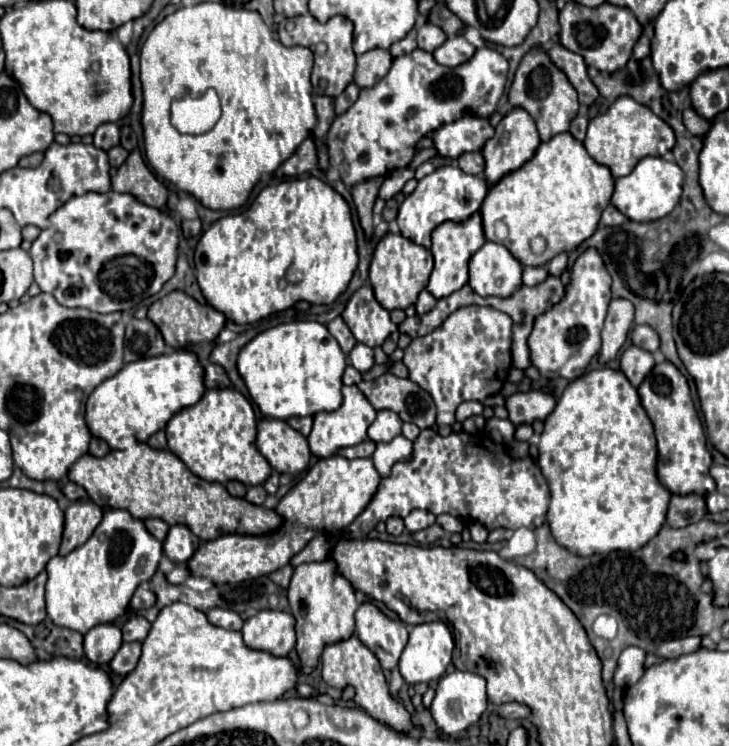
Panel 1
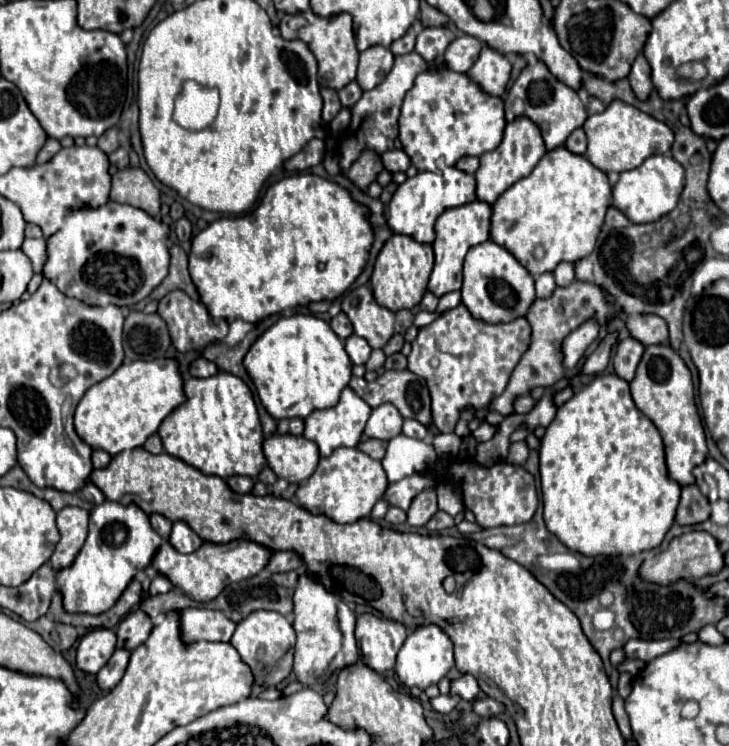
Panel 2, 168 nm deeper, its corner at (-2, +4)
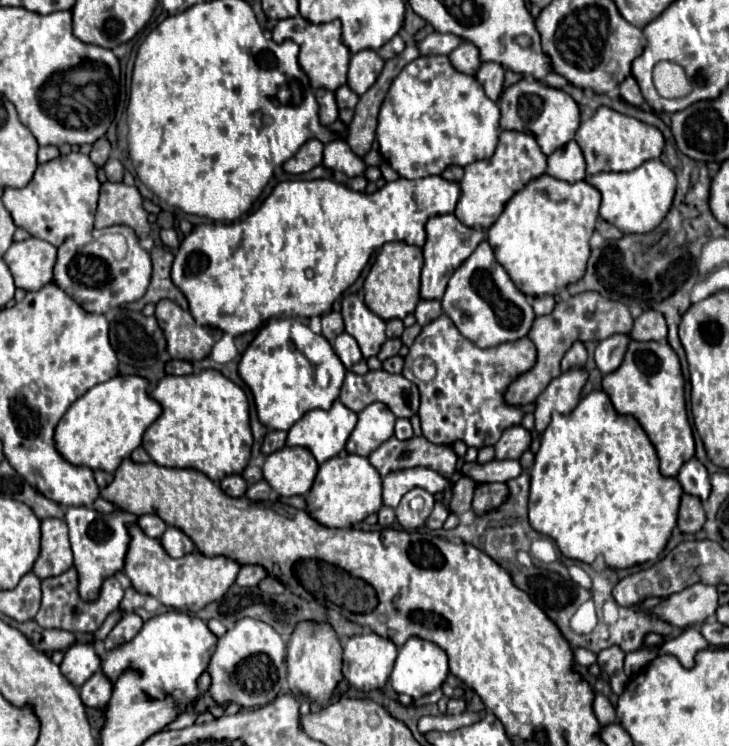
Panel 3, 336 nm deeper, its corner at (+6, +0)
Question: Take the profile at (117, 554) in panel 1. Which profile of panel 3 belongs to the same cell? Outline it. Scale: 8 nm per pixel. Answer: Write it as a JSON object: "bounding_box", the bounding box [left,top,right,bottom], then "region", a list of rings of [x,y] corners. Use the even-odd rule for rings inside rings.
{"bounding_box":[66,506,136,600],"region":[[[74,506],[66,510],[66,524],[70,528],[70,544],[74,552],[74,568],[80,576],[78,592],[82,600],[96,600],[100,596],[100,588],[108,576],[114,576],[124,568],[124,556],[128,554],[128,544],[132,536],[128,536],[128,526],[136,524],[136,516],[116,508],[110,514],[102,514],[98,510],[86,506]]]}

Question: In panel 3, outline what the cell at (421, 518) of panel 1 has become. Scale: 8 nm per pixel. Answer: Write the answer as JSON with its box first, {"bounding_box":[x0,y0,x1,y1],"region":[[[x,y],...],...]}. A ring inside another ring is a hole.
{"bounding_box":[396,488,434,530],"region":[[[414,488],[400,500],[396,508],[396,518],[404,530],[416,530],[424,526],[434,506],[434,498],[430,492],[422,488]]]}

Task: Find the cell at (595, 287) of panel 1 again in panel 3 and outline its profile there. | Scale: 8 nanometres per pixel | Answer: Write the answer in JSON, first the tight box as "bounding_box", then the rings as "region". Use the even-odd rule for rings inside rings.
{"bounding_box":[562,342,586,370],"region":[[[582,342],[572,344],[572,348],[568,348],[568,352],[562,358],[562,370],[570,370],[574,366],[584,366],[586,364],[586,348]]]}

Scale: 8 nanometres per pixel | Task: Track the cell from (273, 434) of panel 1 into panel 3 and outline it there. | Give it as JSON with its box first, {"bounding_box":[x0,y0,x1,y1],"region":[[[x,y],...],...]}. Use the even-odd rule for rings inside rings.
{"bounding_box":[262,446,318,496],"region":[[[284,446],[280,452],[266,456],[262,472],[264,480],[280,496],[306,494],[318,472],[318,462],[314,460],[312,452],[308,452],[308,448]]]}

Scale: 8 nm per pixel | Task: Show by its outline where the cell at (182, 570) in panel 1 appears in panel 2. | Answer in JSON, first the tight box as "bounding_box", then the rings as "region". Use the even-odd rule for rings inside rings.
{"bounding_box":[142,576,174,600],"region":[[[156,576],[154,580],[152,580],[152,584],[150,584],[150,590],[148,592],[142,592],[142,600],[146,600],[146,598],[150,598],[150,596],[154,596],[154,594],[164,594],[164,592],[168,592],[168,590],[172,590],[174,586],[170,584],[170,580],[166,578],[166,576]]]}

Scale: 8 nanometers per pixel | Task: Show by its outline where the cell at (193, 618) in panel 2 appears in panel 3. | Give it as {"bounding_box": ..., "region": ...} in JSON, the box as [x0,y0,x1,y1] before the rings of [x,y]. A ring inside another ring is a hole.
{"bounding_box":[102,610,216,704],"region":[[[170,610],[164,614],[158,614],[150,618],[142,630],[136,634],[132,642],[126,642],[112,652],[106,652],[102,658],[102,672],[114,682],[118,674],[126,668],[136,668],[142,672],[142,688],[150,696],[162,698],[166,692],[172,692],[174,698],[184,704],[192,702],[198,694],[196,680],[198,676],[208,668],[208,662],[212,658],[212,652],[216,650],[216,634],[210,632],[208,624],[200,620],[198,616]],[[150,682],[158,682],[162,686],[162,692],[154,692],[148,688]]]}

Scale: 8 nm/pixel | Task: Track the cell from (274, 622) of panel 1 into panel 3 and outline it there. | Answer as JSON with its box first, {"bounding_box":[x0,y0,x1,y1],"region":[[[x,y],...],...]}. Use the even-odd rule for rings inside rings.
{"bounding_box":[208,618,286,708],"region":[[[244,618],[218,640],[208,670],[212,674],[210,694],[218,704],[238,702],[246,708],[258,708],[272,702],[286,682],[286,644],[270,624]]]}

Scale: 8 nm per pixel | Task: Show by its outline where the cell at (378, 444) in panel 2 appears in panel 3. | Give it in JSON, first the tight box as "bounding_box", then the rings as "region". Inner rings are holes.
{"bounding_box":[368,438,456,476],"region":[[[398,438],[386,440],[380,448],[376,448],[368,456],[370,464],[380,472],[380,476],[386,476],[394,470],[414,468],[414,466],[426,466],[438,470],[442,476],[452,476],[456,470],[456,454],[448,446],[432,444],[426,438],[410,438],[400,442]]]}

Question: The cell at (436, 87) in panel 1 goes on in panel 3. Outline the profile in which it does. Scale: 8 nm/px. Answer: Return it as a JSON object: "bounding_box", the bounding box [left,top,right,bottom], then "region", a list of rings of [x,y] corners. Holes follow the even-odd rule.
{"bounding_box":[476,62,504,102],"region":[[[484,62],[476,72],[476,80],[482,84],[486,96],[496,102],[500,98],[502,84],[504,84],[504,68],[496,62]]]}

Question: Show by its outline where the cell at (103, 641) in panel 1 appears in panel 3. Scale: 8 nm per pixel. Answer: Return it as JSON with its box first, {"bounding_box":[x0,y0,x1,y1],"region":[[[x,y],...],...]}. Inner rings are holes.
{"bounding_box":[60,642,102,688],"region":[[[76,642],[66,650],[60,670],[76,688],[80,688],[100,668],[100,664],[102,660],[92,642]]]}

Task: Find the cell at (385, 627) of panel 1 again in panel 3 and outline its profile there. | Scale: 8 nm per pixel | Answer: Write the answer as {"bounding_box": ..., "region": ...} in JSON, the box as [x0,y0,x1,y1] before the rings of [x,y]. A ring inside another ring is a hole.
{"bounding_box":[344,632,396,690],"region":[[[374,632],[344,642],[344,678],[358,690],[382,688],[396,660],[396,644]]]}

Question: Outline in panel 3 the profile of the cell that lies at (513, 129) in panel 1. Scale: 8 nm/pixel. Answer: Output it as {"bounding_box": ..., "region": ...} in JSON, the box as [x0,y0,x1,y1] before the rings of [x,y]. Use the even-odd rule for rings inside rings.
{"bounding_box":[454,130,546,230],"region":[[[502,130],[494,156],[488,160],[472,162],[464,168],[464,178],[460,182],[462,194],[460,194],[454,214],[466,226],[488,230],[488,226],[500,216],[504,204],[512,198],[512,194],[522,190],[528,180],[544,172],[546,172],[546,156],[542,154],[532,134],[516,132],[516,130]]]}

